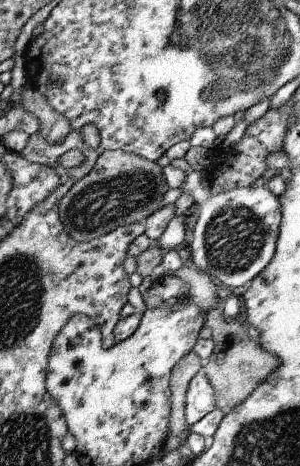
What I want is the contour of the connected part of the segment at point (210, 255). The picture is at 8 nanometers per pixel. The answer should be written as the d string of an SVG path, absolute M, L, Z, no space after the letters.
M264 185L208 195L198 203L200 214L192 241L186 243L192 261L215 283L239 293L274 257L281 223L280 199Z

